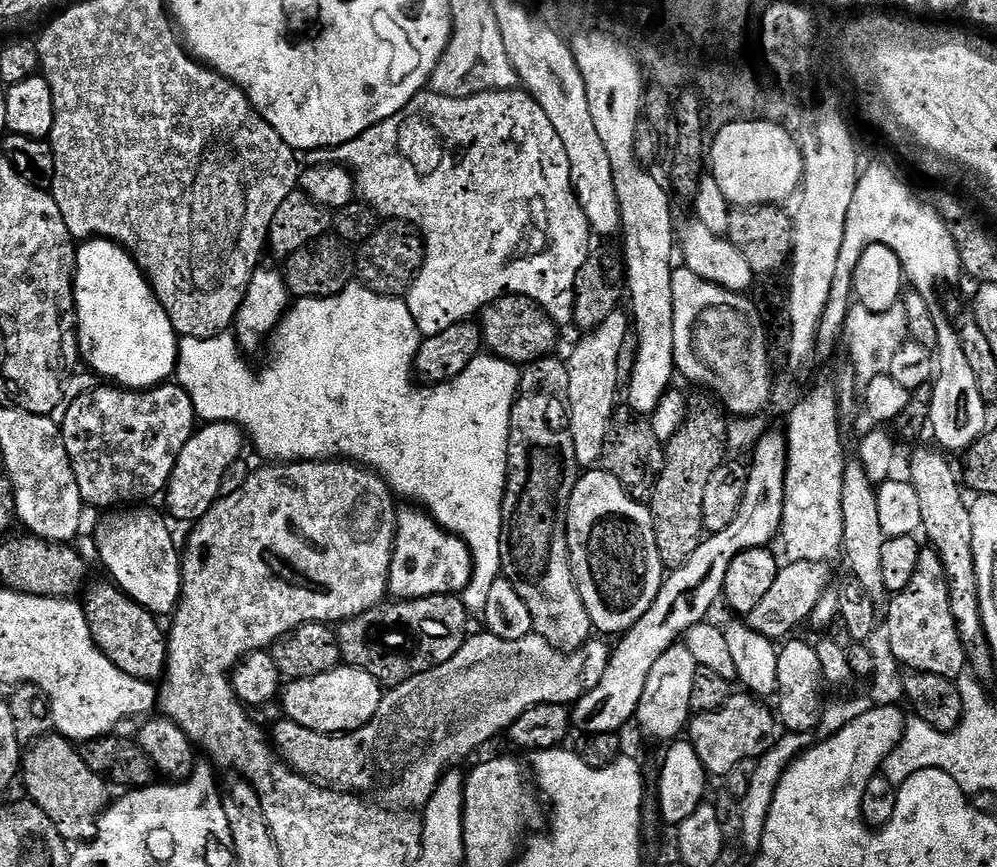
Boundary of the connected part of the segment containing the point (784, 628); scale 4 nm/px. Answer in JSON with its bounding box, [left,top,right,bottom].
[747,561,829,641]

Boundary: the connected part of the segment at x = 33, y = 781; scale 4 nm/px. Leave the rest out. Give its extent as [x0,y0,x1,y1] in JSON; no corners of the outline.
[22,735,109,841]

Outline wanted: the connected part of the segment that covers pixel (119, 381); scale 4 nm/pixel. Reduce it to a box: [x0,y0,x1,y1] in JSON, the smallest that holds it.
[74,238,180,390]

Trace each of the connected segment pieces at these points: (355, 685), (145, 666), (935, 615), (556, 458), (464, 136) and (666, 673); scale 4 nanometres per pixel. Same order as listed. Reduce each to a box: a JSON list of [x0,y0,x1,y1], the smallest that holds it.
[[282,666,384,736],[82,582,168,681],[887,547,966,680],[500,355,594,652],[322,90,590,337],[634,642,697,742]]

